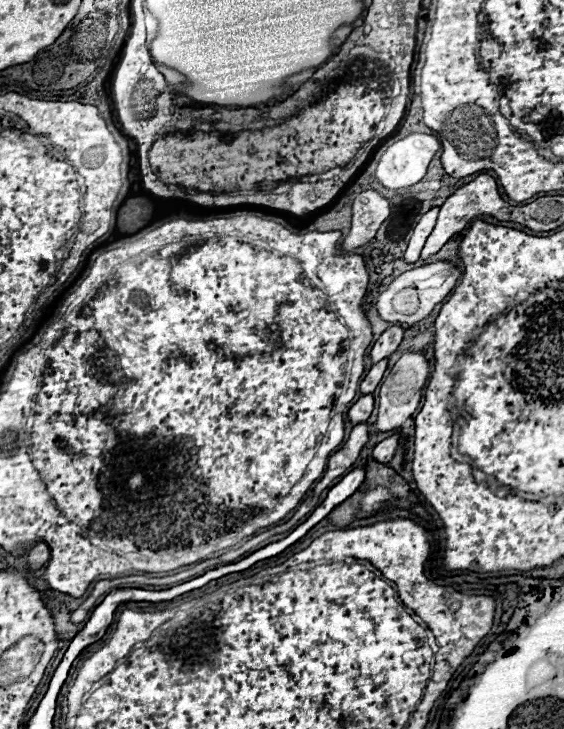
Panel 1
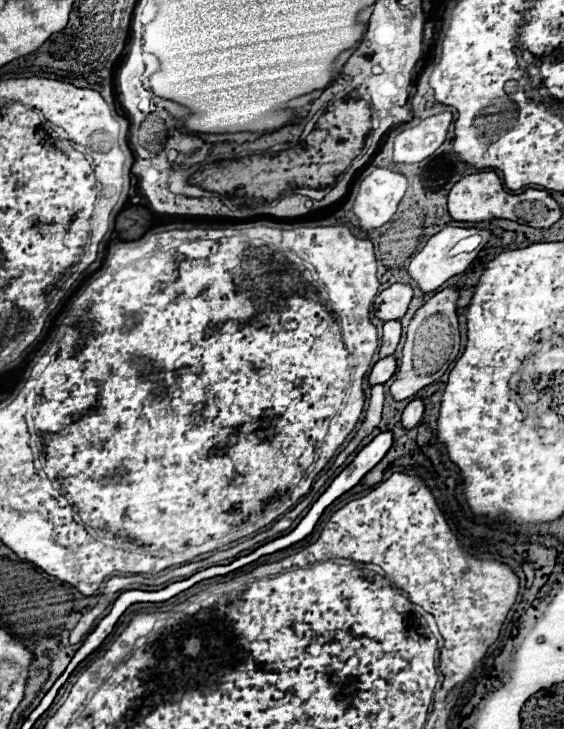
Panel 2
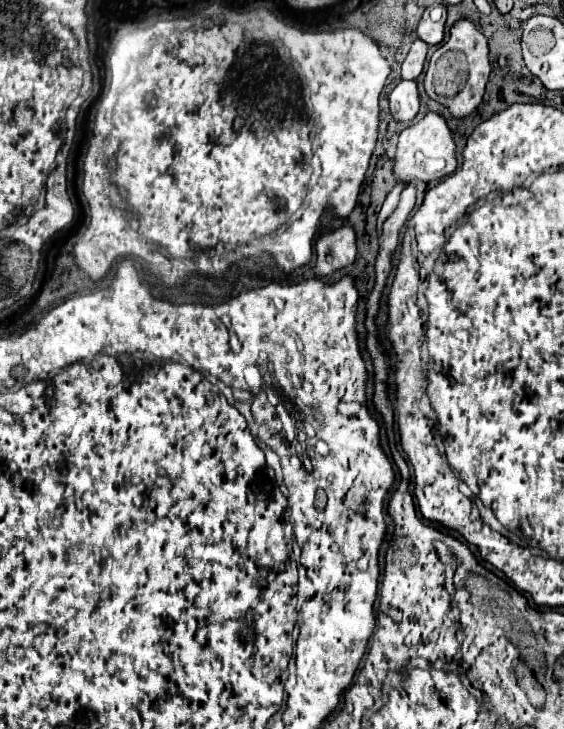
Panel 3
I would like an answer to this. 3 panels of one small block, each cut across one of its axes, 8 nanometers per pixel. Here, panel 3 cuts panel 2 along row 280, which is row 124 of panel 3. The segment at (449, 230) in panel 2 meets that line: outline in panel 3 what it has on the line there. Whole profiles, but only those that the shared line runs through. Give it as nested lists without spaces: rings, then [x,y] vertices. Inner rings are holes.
[[[428,112],[414,126],[408,126],[400,132],[394,166],[392,166],[392,174],[394,174],[396,182],[402,182],[404,186],[418,184],[418,182],[428,184],[432,180],[440,180],[440,178],[452,174],[456,170],[456,166],[458,166],[456,144],[454,144],[448,124],[444,122],[444,118],[440,114]]]

